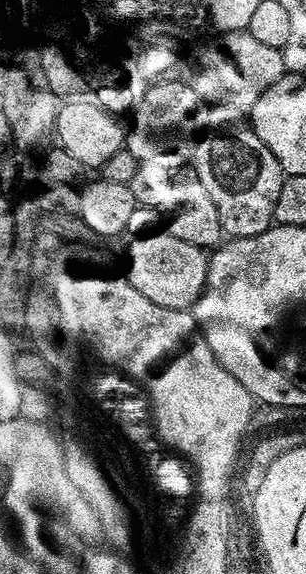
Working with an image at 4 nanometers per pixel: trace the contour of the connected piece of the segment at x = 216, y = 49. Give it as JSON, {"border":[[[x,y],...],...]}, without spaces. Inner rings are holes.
{"border":[[[248,29],[226,33],[218,46],[209,46],[197,58],[198,70],[191,77],[191,85],[195,92],[207,104],[217,106],[234,106],[241,112],[248,112],[261,96],[277,80],[287,72],[285,54],[282,51],[270,48],[255,40]]]}

